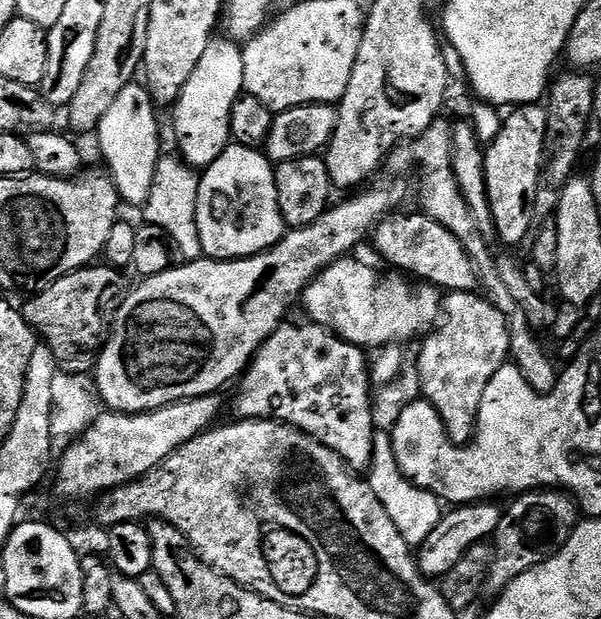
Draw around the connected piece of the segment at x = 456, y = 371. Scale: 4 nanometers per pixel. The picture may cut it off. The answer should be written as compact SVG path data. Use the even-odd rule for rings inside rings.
M449 291L443 296L439 320L435 328L428 332L423 343L424 348L416 359L416 375L420 378L419 394L435 405L444 416L444 434L451 443L467 445L476 433L476 422L482 409L486 385L490 385L490 377L494 377L494 373L498 373L498 369L502 369L510 359L512 335L508 331L506 317L483 294Z

